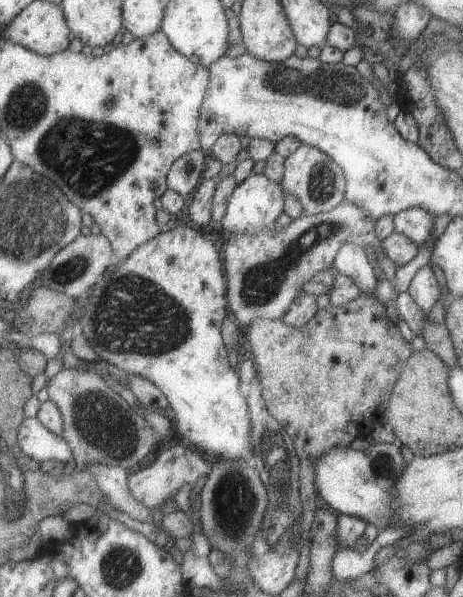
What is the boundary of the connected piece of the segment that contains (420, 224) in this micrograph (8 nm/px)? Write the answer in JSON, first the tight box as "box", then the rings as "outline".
{"box":[393,207,435,249],"outline":[[[409,207],[393,216],[394,231],[413,241],[417,249],[430,239],[435,217],[421,207]]]}

